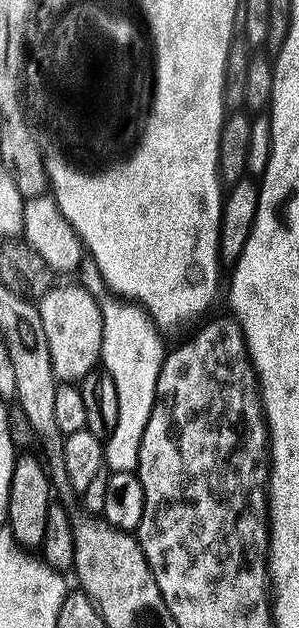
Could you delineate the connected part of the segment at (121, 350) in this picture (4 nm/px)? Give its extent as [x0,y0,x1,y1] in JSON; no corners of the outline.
[100,299,165,473]

